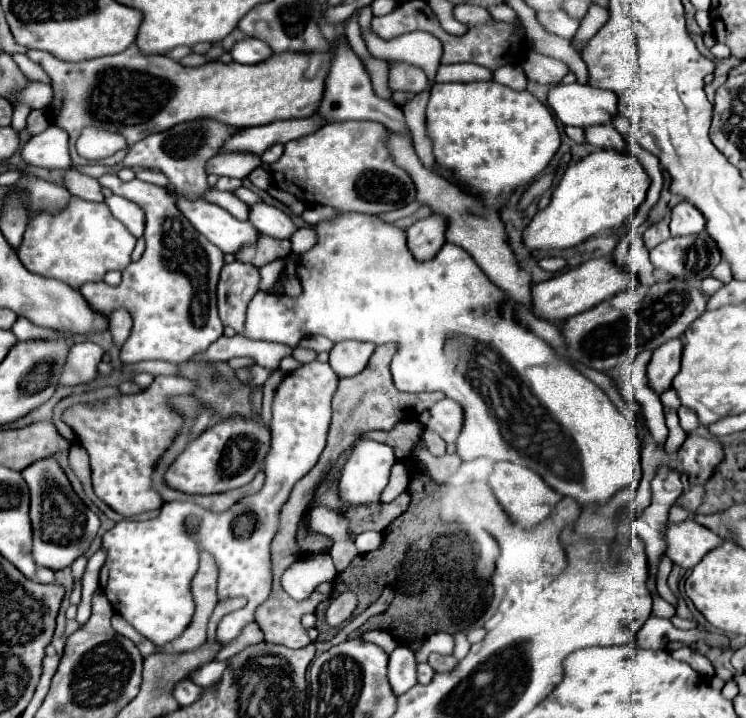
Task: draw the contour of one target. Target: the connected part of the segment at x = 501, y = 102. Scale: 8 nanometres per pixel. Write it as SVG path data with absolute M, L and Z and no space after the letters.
M496 81L474 83L436 83L430 89L430 101L426 109L428 135L434 141L436 161L448 169L458 181L478 191L478 197L498 209L504 199L514 193L516 187L528 185L538 173L546 169L550 159L560 147L560 133L552 113L530 93L514 91Z

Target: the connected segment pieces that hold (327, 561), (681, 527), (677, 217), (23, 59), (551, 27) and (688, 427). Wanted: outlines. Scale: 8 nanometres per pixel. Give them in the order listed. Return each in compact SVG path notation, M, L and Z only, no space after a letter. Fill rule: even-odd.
M328 553L308 555L292 563L282 575L282 589L296 601L310 597L310 593L320 585L330 581L334 573L334 565Z
M686 519L682 523L666 523L666 541L668 557L672 563L684 569L692 569L706 553L722 545L724 539L710 529L694 523L692 519Z
M682 201L672 209L670 221L672 235L694 235L704 231L704 227L706 223L702 213L698 213L698 209L694 209L694 205L690 205L688 201Z
M14 53L12 57L14 57L14 61L18 63L18 67L22 69L22 73L24 73L28 79L36 79L36 81L46 81L46 83L50 83L48 75L40 69L40 65L32 63L26 55L22 55L22 53Z
M554 11L554 13L538 13L538 23L552 35L560 35L564 39L572 39L580 23L566 15L566 11Z
M680 407L678 409L678 417L680 417L680 425L686 433L690 431L696 431L700 429L702 425L698 425L698 417L694 417L694 411L692 409L686 409L686 407Z

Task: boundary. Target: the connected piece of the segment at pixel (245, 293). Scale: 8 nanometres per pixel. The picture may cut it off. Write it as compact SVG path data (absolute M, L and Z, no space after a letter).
M226 263L218 281L218 313L224 325L236 333L244 331L248 301L256 295L260 285L258 267L248 263Z

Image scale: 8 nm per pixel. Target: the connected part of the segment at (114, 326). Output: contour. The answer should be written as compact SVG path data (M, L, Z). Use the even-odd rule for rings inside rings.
M118 309L118 311L112 313L108 331L110 331L112 343L114 343L116 347L122 347L122 345L124 345L126 337L130 335L130 327L132 327L132 319L130 319L130 315L126 313L126 309Z

